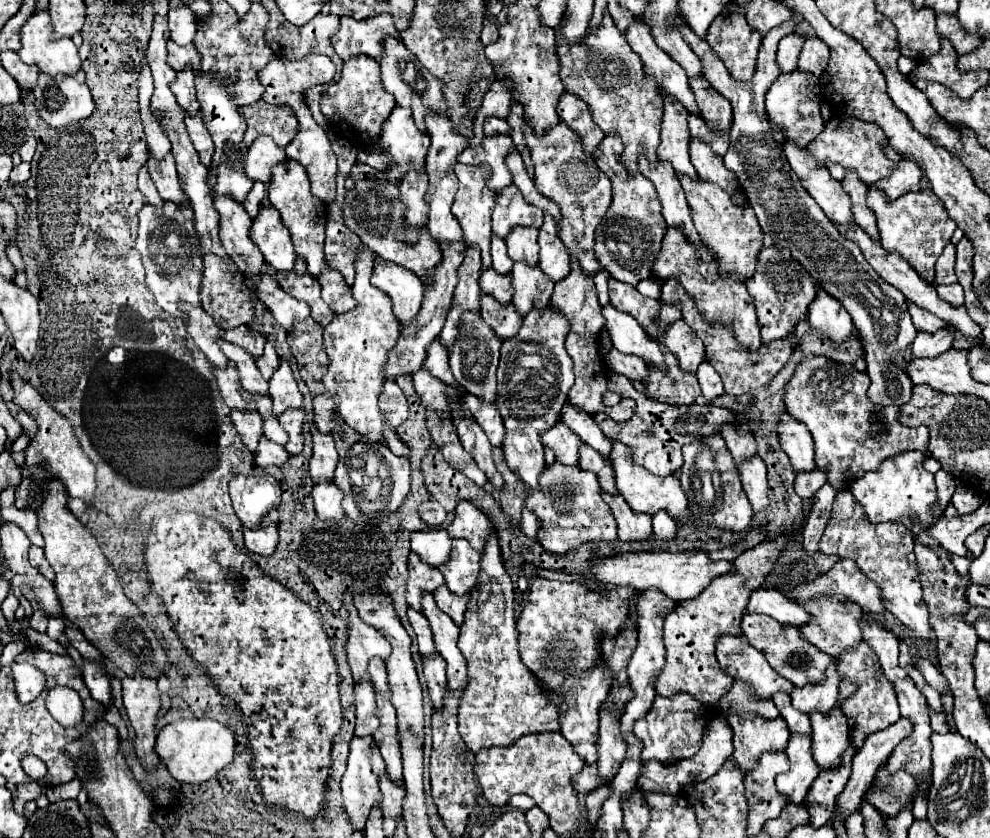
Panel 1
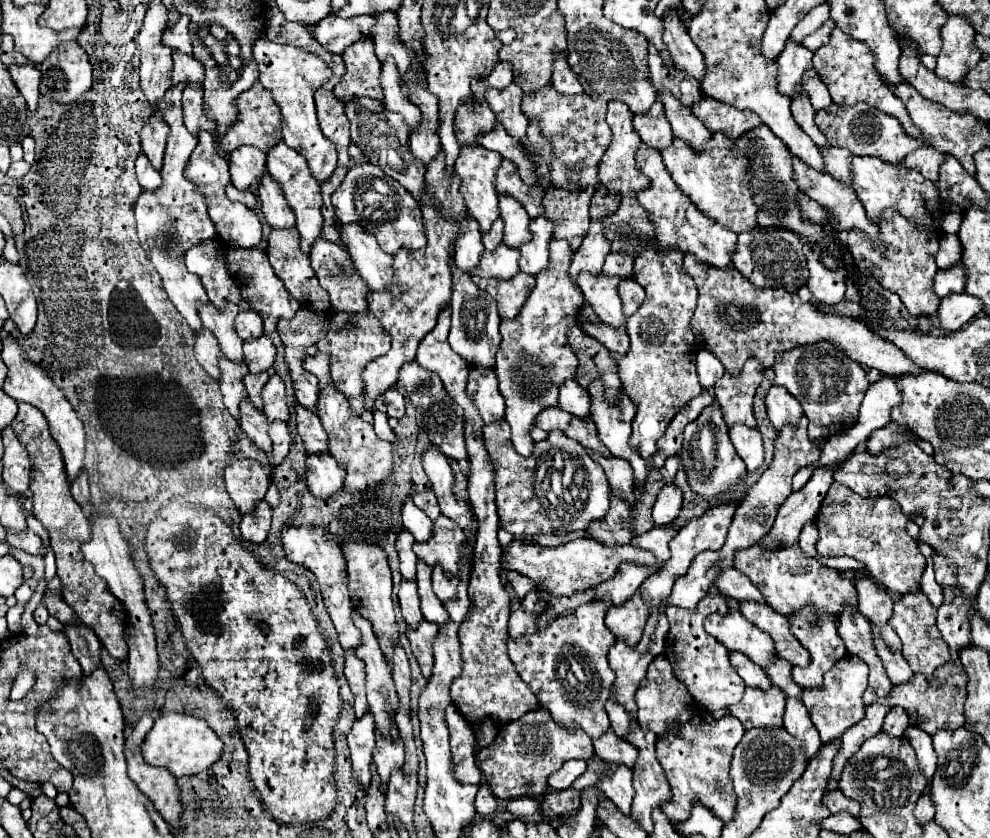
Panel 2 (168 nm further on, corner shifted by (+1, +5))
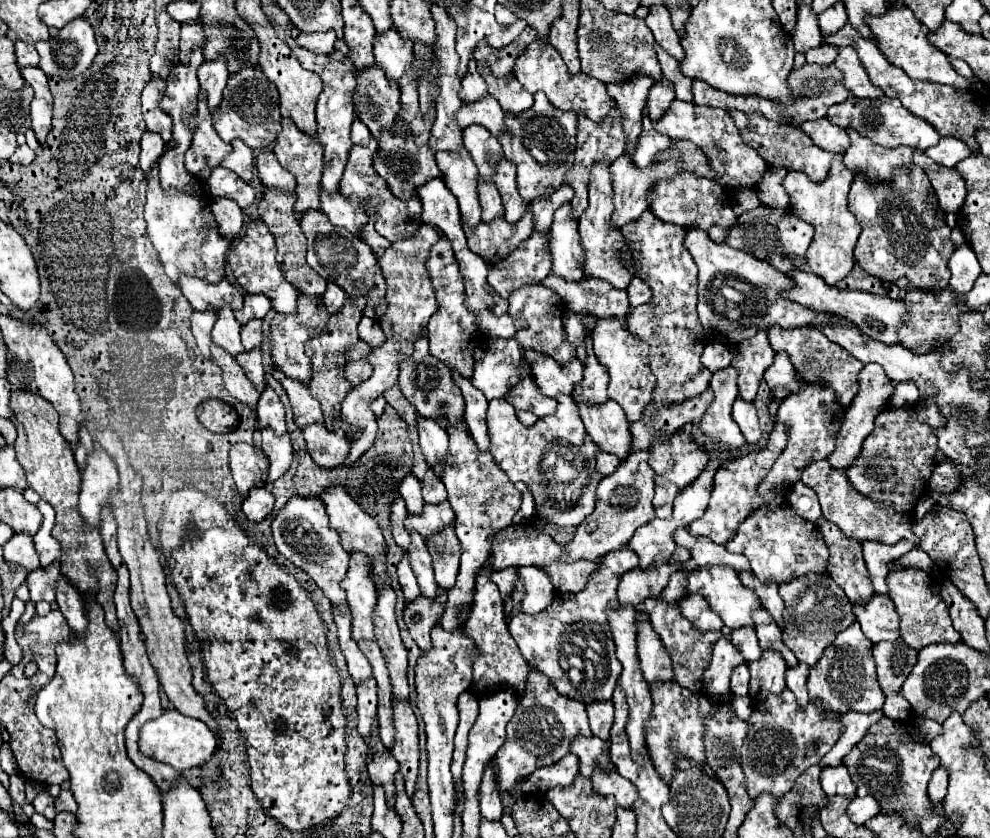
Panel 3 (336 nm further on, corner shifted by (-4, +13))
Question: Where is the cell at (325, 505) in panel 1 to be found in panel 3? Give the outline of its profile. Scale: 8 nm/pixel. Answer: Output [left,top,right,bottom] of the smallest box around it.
[301,422,349,468]

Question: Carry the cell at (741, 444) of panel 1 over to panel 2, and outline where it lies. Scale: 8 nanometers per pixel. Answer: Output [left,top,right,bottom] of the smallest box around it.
[714,360,764,428]

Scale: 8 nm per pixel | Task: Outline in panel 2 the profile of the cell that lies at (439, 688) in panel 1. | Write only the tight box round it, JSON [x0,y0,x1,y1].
[408,622,438,680]

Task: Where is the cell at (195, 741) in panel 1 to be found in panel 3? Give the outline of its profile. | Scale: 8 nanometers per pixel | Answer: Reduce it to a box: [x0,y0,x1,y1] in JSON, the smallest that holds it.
[139,710,217,772]

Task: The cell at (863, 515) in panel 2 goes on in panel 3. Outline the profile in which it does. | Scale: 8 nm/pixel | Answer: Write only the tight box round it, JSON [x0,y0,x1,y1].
[801,460,915,544]

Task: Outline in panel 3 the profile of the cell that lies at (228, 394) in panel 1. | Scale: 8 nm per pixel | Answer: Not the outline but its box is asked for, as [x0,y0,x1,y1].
[191,306,215,358]

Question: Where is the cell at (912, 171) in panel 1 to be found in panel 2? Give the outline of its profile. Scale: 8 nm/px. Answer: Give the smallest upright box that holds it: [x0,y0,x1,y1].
[902,148,942,182]

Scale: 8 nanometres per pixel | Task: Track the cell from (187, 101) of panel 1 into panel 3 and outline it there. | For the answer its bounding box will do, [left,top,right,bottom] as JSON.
[181,18,205,62]

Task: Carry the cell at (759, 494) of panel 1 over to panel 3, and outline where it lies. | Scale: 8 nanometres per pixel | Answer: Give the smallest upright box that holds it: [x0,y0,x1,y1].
[733,396,763,444]

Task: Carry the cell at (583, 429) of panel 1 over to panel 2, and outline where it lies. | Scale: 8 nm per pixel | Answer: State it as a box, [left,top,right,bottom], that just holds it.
[558,380,590,420]

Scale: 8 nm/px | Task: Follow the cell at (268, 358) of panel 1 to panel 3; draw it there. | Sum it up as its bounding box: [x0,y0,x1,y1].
[241,318,261,350]

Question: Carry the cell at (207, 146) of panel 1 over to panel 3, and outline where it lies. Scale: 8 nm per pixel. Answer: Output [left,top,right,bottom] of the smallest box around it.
[197,56,229,110]

